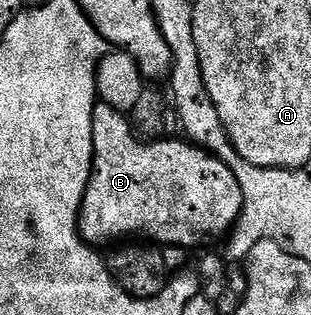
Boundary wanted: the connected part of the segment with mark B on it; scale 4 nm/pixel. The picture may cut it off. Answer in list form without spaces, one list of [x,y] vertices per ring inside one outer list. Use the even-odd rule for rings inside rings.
[[[103,103],[97,104],[92,116],[92,174],[80,208],[80,236],[89,245],[101,247],[107,241],[119,242],[121,239],[131,238],[128,237],[131,233],[141,233],[144,236],[141,238],[155,239],[164,247],[208,245],[220,236],[223,238],[231,234],[233,225],[244,210],[242,187],[238,187],[234,171],[230,171],[226,163],[222,163],[199,145],[184,139],[172,140],[176,139],[141,139],[133,122],[119,109]]]

